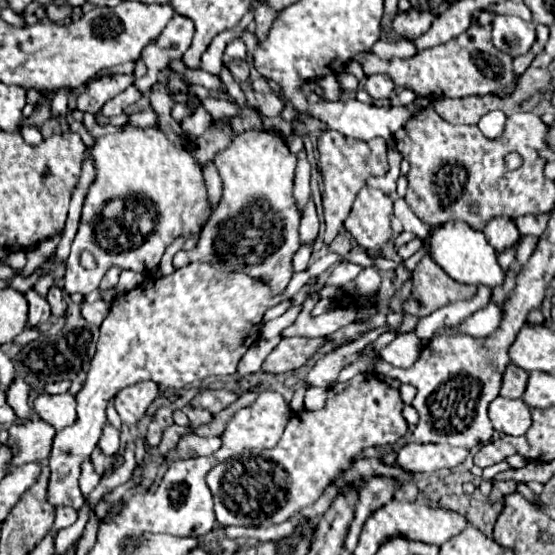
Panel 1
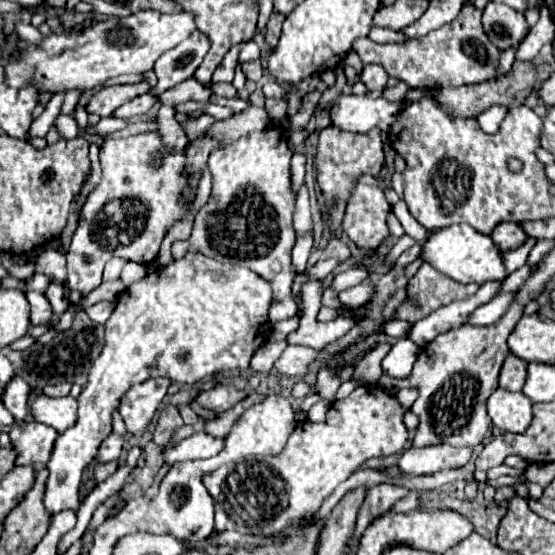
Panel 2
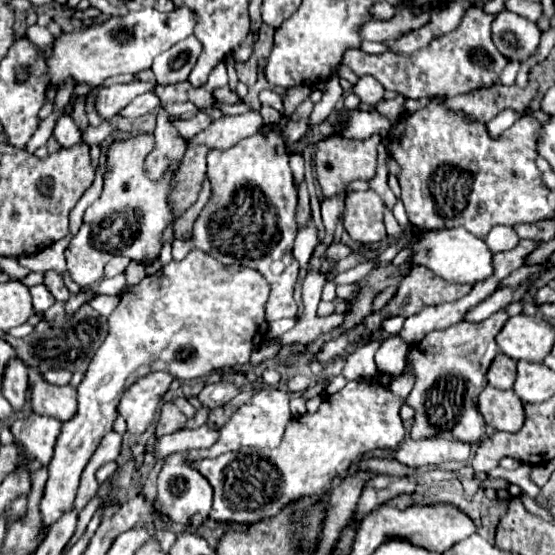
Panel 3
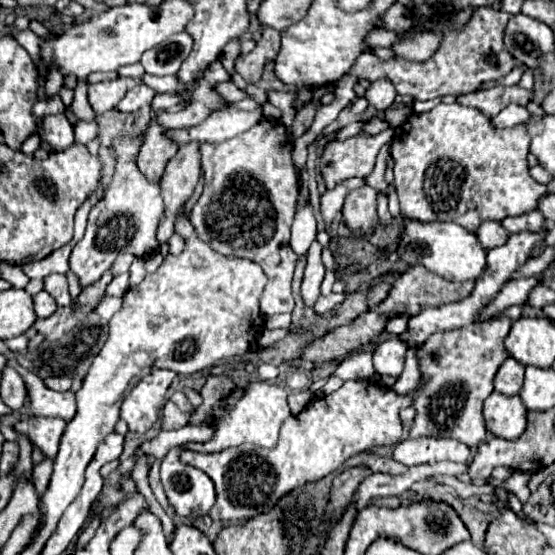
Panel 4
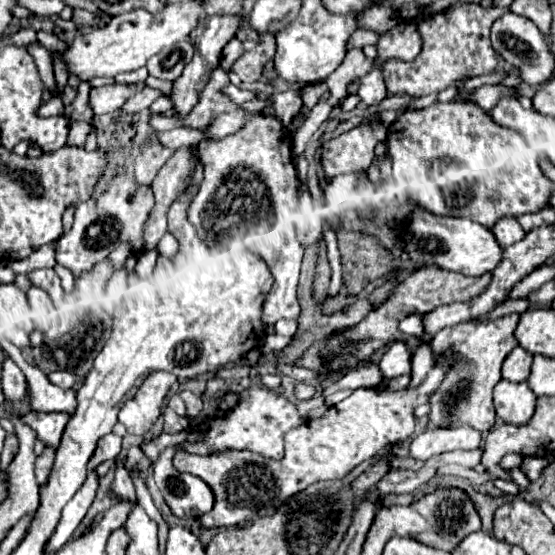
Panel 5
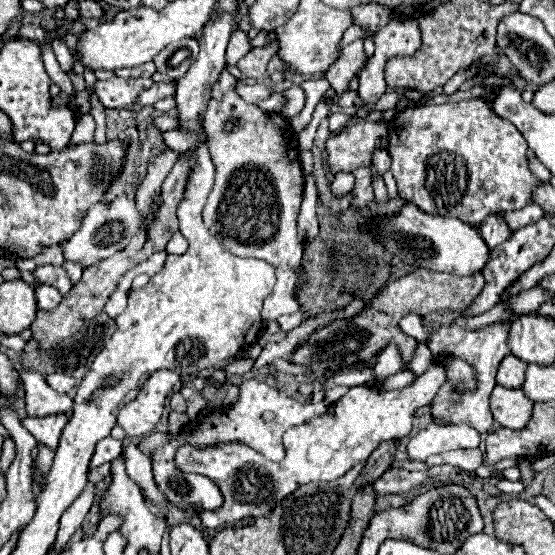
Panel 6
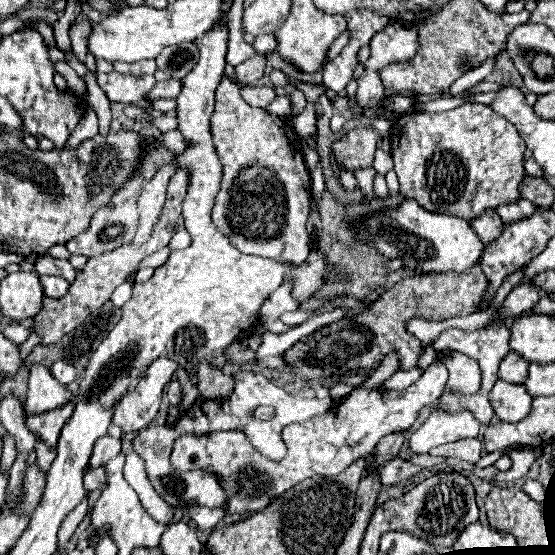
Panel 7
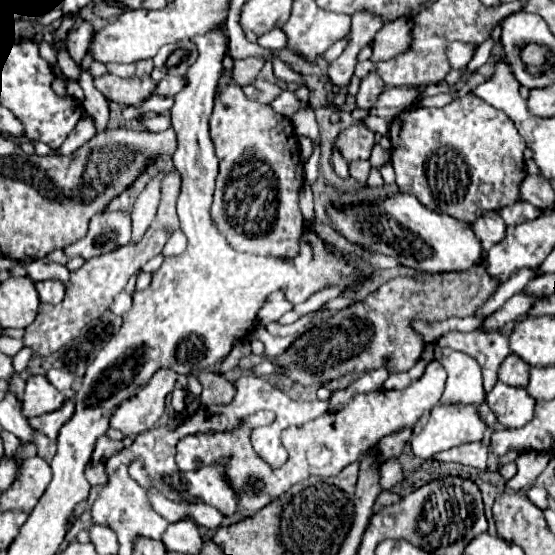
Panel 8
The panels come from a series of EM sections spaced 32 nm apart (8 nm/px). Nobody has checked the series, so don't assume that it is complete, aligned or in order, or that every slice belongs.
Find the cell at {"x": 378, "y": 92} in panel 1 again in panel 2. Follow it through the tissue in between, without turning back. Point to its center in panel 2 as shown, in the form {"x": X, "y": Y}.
{"x": 375, "y": 77}

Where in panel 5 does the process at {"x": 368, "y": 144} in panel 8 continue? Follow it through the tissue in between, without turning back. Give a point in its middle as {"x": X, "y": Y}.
{"x": 353, "y": 152}

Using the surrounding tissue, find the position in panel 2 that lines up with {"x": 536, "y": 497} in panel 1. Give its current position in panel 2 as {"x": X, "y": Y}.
{"x": 539, "y": 503}

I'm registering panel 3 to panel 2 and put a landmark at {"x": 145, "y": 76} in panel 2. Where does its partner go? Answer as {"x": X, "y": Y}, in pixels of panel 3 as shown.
{"x": 144, "y": 76}

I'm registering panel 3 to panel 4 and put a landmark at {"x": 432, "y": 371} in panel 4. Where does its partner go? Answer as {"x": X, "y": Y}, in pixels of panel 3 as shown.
{"x": 429, "y": 367}

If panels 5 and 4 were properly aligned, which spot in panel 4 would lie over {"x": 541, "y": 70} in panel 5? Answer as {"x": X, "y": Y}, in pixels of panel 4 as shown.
{"x": 553, "y": 72}

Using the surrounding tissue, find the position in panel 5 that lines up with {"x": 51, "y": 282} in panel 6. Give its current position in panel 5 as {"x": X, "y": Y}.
{"x": 43, "y": 283}

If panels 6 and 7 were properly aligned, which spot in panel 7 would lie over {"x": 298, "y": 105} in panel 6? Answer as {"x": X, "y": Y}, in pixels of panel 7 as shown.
{"x": 298, "y": 108}

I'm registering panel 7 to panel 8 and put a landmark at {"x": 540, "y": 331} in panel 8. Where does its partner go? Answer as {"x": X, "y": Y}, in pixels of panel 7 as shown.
{"x": 541, "y": 329}

